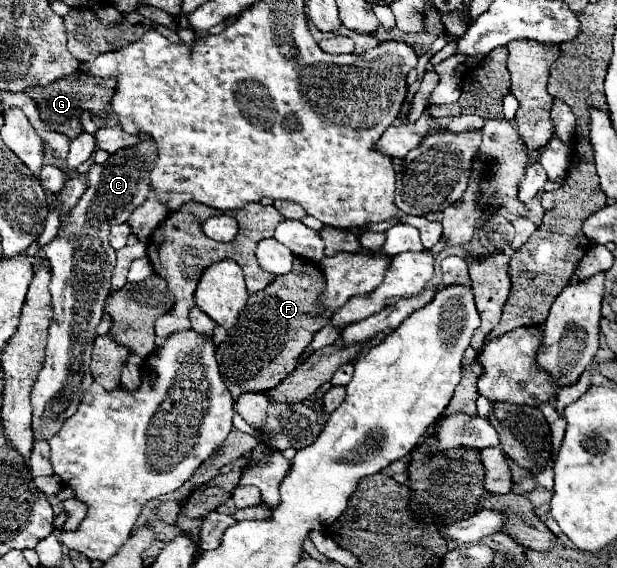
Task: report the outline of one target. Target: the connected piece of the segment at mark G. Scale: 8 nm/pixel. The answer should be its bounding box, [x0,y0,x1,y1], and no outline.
[24,70,116,140]

